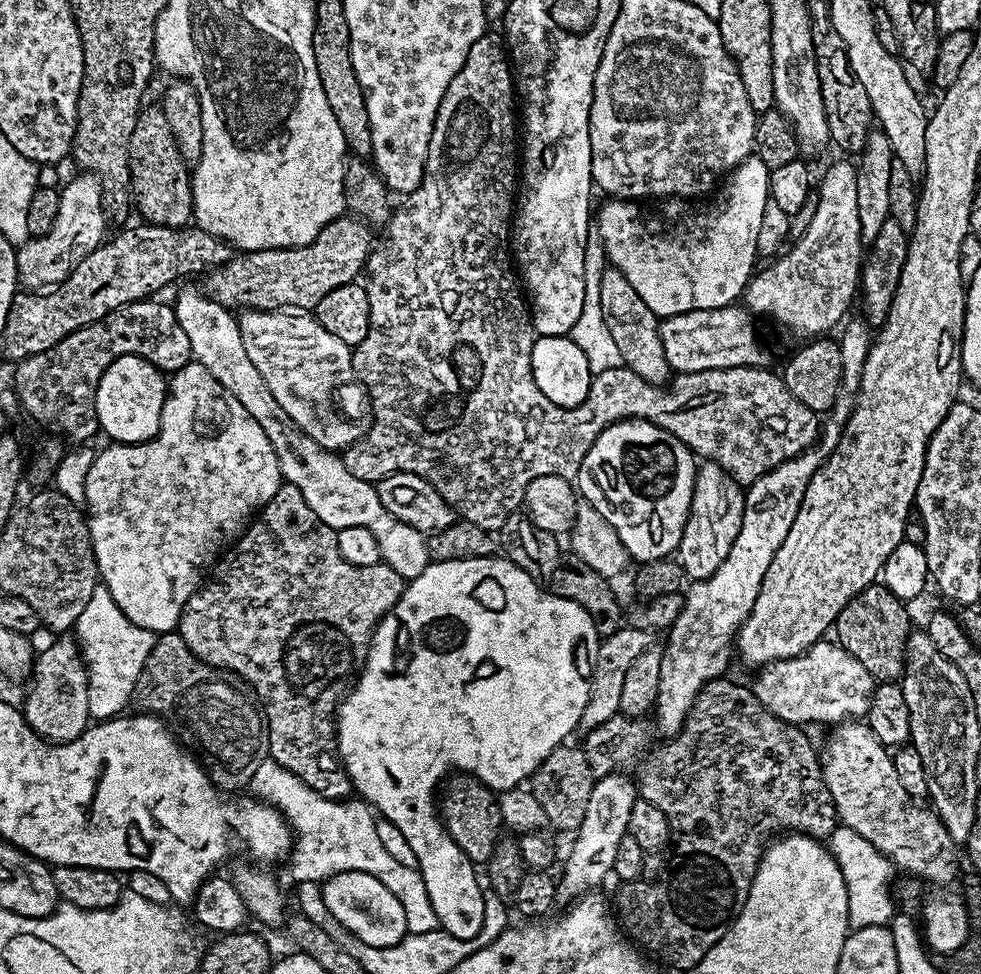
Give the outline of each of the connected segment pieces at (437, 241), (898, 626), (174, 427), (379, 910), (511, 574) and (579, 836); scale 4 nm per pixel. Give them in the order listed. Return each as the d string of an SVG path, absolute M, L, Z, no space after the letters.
M485 30L482 38L478 38L478 42L470 46L470 54L466 56L462 70L458 70L440 103L432 127L428 158L424 163L424 181L414 191L407 193L405 200L408 201L401 208L399 205L393 211L392 219L386 225L388 237L385 238L384 245L381 248L379 245L369 255L366 265L366 287L370 298L370 330L363 342L355 345L352 353L352 372L355 379L364 385L371 401L372 424L361 440L356 440L350 447L343 449L342 459L346 470L350 470L354 478L362 478L369 482L377 482L393 472L420 475L434 486L438 494L454 509L459 519L474 522L474 526L482 526L482 530L496 534L506 522L508 515L523 505L526 486L534 482L534 478L561 476L563 480L575 481L582 466L582 458L586 458L598 434L602 434L602 430L618 423L619 420L645 420L674 434L674 438L683 442L697 457L726 469L741 486L752 484L771 468L777 468L782 462L793 460L795 456L801 456L803 452L809 451L817 443L822 427L821 417L814 410L810 410L810 406L802 406L802 402L798 402L798 398L794 398L794 394L786 390L783 375L776 373L775 376L774 373L767 372L767 367L764 366L743 364L737 368L682 372L673 375L667 386L646 382L646 378L638 378L634 370L625 367L602 370L593 375L588 397L573 408L563 408L550 402L550 398L546 398L546 394L538 390L532 373L532 347L536 336L529 305L525 297L524 300L520 297L521 285L518 283L518 272L514 267L514 256L510 251L510 229L514 224L514 205L518 200L518 93L510 53L501 33L496 32Z
M877 582L862 590L838 614L834 625L835 639L841 648L845 648L866 670L870 670L873 681L876 682L896 682L904 675L904 651L908 645L910 627L908 628L908 612L905 601L898 599L889 588L885 588L883 583Z
M195 362L187 364L182 370L171 373L170 379L166 384L166 395L164 398L164 409L160 415L160 429L153 440L147 440L141 444L118 444L115 442L107 445L96 452L93 465L90 466L89 473L85 476L85 502L86 502L86 519L88 529L92 535L92 549L96 555L96 570L103 587L114 598L114 602L126 614L126 618L134 626L145 628L157 634L163 634L173 631L180 623L180 615L186 606L186 602L193 596L197 588L201 587L202 575L200 571L204 568L204 563L215 561L217 557L225 551L224 547L235 545L240 539L245 528L250 521L259 513L260 509L274 498L274 494L279 490L282 483L278 458L274 454L274 446L270 446L270 438L262 434L262 426L246 414L246 406L230 394L206 370L202 365Z
M336 872L329 880L323 881L321 894L330 914L334 914L350 934L362 938L366 946L394 946L408 932L402 902L398 902L398 898L394 898L394 894L374 878L374 874Z
M500 554L486 558L430 562L424 567L422 574L418 574L418 578L407 581L396 605L376 623L376 628L372 631L372 645L368 647L368 657L364 659L364 667L361 668L358 679L351 685L348 695L341 700L338 715L335 717L338 755L352 779L355 795L371 805L383 819L394 822L394 826L402 830L406 842L410 842L410 847L414 849L416 867L420 869L422 882L426 882L426 894L430 894L430 906L434 906L434 914L438 914L440 928L459 940L475 940L476 935L482 930L485 889L480 888L480 880L476 877L477 865L472 863L471 858L458 846L458 842L454 842L444 829L436 801L442 781L449 775L450 770L455 770L460 774L478 777L485 786L497 794L508 788L521 787L534 775L536 767L552 751L561 747L567 741L564 739L572 731L577 731L582 710L586 710L586 702L590 698L592 661L598 643L594 622L590 614L586 614L586 610L578 606L578 602L570 602L566 598L555 596L551 590L544 589L543 592L540 588L543 587L532 580L530 574L526 574L526 570L522 570Z
M613 774L597 779L594 790L590 794L590 806L586 806L586 818L582 818L582 826L576 829L572 849L568 852L568 861L564 864L564 873L558 876L558 896L561 901L575 901L586 892L599 889L600 883L607 876L613 875L614 858L618 855L618 842L628 835L630 810L634 810L634 802L638 798L635 783L627 780L627 775Z

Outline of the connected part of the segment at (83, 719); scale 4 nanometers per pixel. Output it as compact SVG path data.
M56 638L44 653L34 660L32 689L22 703L24 721L46 741L65 744L78 738L90 727L90 694L88 693L88 665L75 639Z

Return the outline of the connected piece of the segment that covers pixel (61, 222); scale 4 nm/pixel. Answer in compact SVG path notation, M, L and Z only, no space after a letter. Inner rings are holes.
M80 174L73 184L65 183L60 192L58 218L44 236L33 236L16 248L16 274L28 290L47 290L61 284L106 239L104 208L100 205L100 184L91 174Z

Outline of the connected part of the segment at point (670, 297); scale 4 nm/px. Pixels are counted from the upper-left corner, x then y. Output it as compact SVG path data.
M756 155L746 157L727 173L705 208L696 208L681 220L670 221L664 228L664 236L652 232L639 206L631 204L636 202L628 198L612 198L609 204L601 206L600 213L598 208L594 216L609 265L626 274L629 289L640 296L657 317L729 307L741 299L757 267L756 239L770 199L769 175L769 168Z

